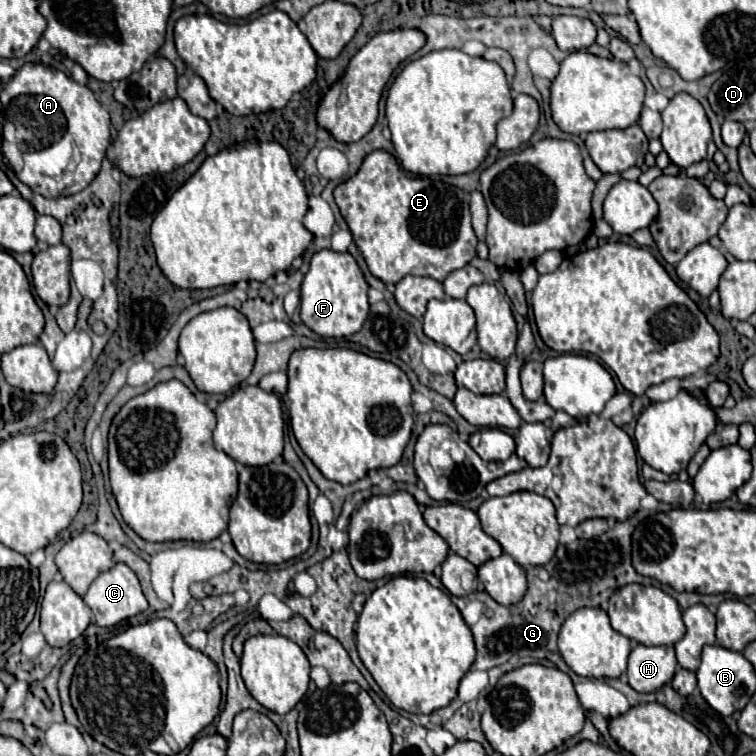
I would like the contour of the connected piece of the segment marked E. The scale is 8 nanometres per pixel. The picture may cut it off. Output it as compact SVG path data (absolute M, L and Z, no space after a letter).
M386 150L370 152L364 158L358 174L334 190L334 198L360 254L366 260L370 274L380 278L384 284L398 284L408 274L430 276L442 282L450 272L464 268L476 256L478 240L470 224L470 194L438 178L404 174L398 168L396 158Z

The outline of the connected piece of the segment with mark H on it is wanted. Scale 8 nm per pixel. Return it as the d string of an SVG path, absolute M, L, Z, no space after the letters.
M636 644L628 658L628 684L636 692L656 692L672 680L676 670L674 646Z

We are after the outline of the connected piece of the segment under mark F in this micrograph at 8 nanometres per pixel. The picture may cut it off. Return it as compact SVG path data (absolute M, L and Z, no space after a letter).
M320 250L310 262L310 270L304 276L300 288L300 318L302 322L324 338L342 338L356 334L370 312L368 304L368 284L362 276L352 254Z

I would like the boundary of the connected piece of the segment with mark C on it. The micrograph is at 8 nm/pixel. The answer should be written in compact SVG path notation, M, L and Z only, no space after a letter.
M116 564L112 570L102 572L92 586L88 588L84 602L90 606L90 610L94 612L94 622L98 626L114 626L126 618L132 618L140 612L144 612L148 608L148 602L142 594L140 582L136 578L136 574L126 566L126 564Z

